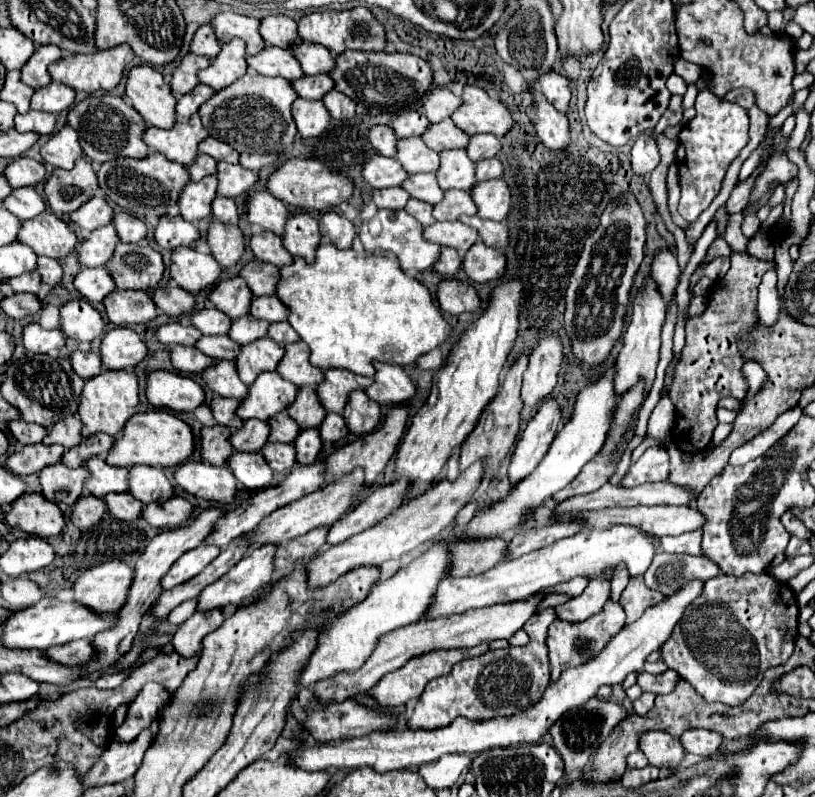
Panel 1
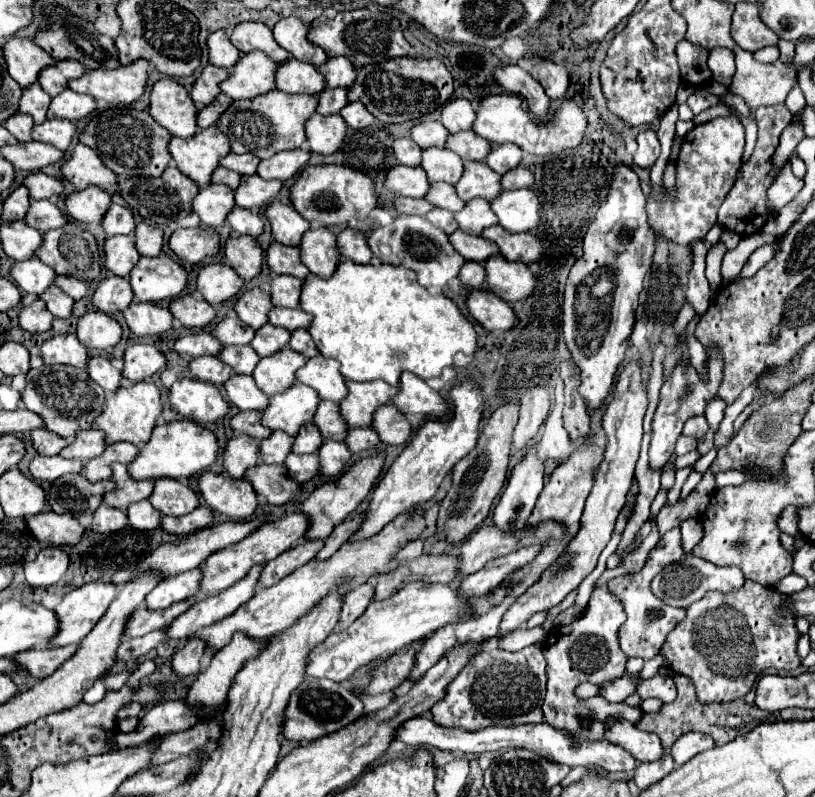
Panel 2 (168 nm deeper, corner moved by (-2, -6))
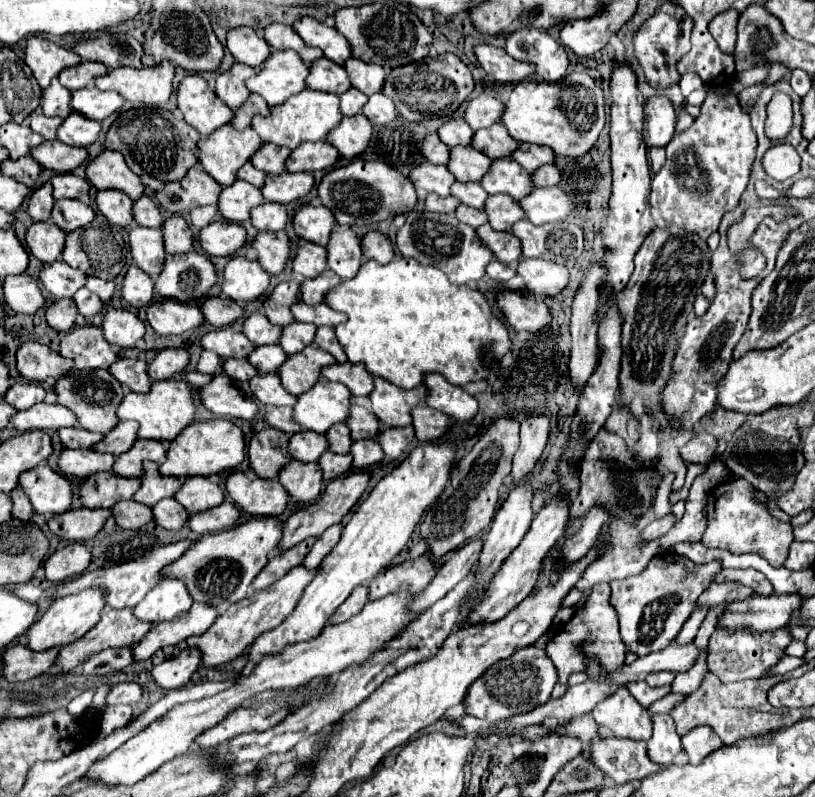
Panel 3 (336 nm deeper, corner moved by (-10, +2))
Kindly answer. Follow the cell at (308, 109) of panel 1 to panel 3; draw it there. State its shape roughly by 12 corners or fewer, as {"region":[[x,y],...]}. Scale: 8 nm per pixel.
{"region":[[364,114],[344,116],[326,136],[340,156],[354,158],[370,142]]}

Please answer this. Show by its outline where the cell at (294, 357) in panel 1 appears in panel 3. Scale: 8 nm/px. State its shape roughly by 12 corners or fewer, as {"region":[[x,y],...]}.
{"region":[[334,362],[322,378],[342,382],[352,396],[368,396],[374,388],[364,364]]}

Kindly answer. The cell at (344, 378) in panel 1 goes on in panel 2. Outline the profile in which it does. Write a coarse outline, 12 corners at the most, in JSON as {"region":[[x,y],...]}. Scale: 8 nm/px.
{"region":[[352,382],[340,402],[350,428],[370,428],[374,412],[390,404],[396,388]]}

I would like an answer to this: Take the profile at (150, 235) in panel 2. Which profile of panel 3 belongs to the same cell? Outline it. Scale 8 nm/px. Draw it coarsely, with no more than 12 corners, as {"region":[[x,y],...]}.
{"region":[[184,218],[164,220],[166,254],[188,252],[192,232]]}

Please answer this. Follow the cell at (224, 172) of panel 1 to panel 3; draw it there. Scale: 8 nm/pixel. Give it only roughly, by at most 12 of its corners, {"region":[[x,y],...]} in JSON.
{"region":[[268,174],[264,200],[290,204],[314,186],[312,174]]}

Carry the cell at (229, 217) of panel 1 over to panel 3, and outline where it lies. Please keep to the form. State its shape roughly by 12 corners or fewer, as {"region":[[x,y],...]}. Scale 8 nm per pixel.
{"region":[[264,202],[250,212],[256,230],[286,228],[286,206]]}

